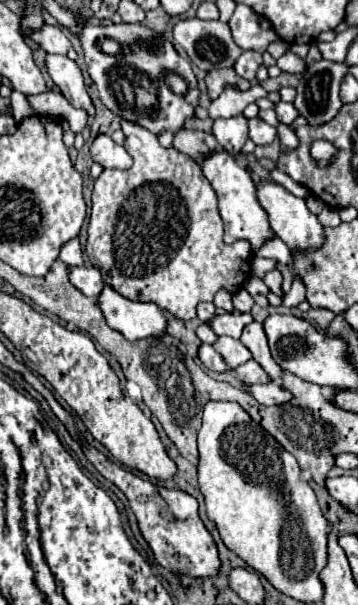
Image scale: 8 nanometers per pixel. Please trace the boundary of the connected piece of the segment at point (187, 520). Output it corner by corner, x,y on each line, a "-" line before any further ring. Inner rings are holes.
87,447
87,451
83,451
83,453
105,479
113,481
125,493
125,497
129,499
129,505
137,517
139,531
141,531
143,539
149,543
149,547
155,555
155,561
161,567
189,575
189,577
217,575
217,571
219,571
217,547
213,543
211,533
205,529
203,521
199,519
197,499
193,495
179,491
179,489
163,489
163,487
159,493
159,489
151,481
145,481
145,479
133,475
131,471
125,471
117,463
111,463
95,447

